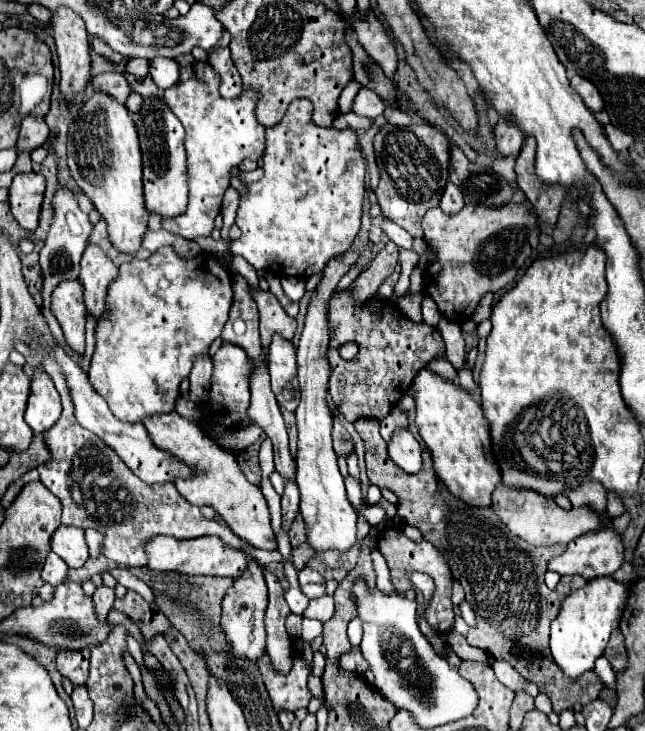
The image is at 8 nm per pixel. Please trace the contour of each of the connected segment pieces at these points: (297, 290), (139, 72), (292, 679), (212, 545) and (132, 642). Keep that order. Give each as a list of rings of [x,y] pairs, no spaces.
[[[281,277],[281,287],[291,301],[299,301],[305,293],[305,279],[301,279],[301,277]]]
[[[129,59],[127,65],[125,65],[125,71],[143,81],[149,75],[147,73],[147,65],[149,65],[149,61],[145,61],[145,59]]]
[[[293,647],[293,665],[289,673],[281,673],[273,667],[269,655],[265,653],[259,661],[257,667],[263,675],[263,683],[271,695],[273,709],[275,711],[295,711],[301,707],[307,707],[311,701],[311,691],[309,691],[309,675],[311,667],[299,657],[297,649]]]
[[[159,535],[145,545],[145,551],[149,555],[147,567],[153,571],[179,571],[187,575],[217,575],[217,577],[237,579],[247,567],[245,553],[237,551],[235,547],[225,547],[225,543],[221,543],[221,539],[217,539],[215,535],[189,541],[177,541],[173,537]]]
[[[132,636],[128,637],[127,647],[128,647],[129,653],[134,658],[138,666],[141,667],[141,665],[145,665],[143,661],[143,653],[141,652],[141,649],[140,649],[140,644],[134,637]]]

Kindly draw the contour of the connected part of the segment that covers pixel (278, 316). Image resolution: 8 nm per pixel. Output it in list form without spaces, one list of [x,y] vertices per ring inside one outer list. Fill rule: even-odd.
[[[249,285],[249,291],[251,291],[251,295],[257,303],[257,309],[259,309],[259,331],[263,337],[263,351],[267,357],[271,335],[279,333],[285,339],[293,339],[295,329],[297,329],[297,321],[283,311],[283,307],[279,305],[279,301],[273,293],[253,289],[251,285]]]

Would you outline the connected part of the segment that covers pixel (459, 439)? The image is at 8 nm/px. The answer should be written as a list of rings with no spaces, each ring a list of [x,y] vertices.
[[[421,369],[413,381],[417,401],[417,429],[433,455],[433,467],[447,489],[473,507],[489,507],[491,493],[501,483],[501,471],[493,461],[489,421],[483,415],[481,405],[461,387],[437,377],[435,373]]]

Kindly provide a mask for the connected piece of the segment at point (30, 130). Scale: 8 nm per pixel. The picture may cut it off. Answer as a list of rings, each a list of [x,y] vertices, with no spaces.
[[[27,115],[23,119],[21,131],[19,131],[19,141],[17,141],[19,153],[27,151],[27,149],[37,149],[39,145],[43,145],[47,141],[47,137],[49,137],[49,127],[47,127],[45,119]]]

